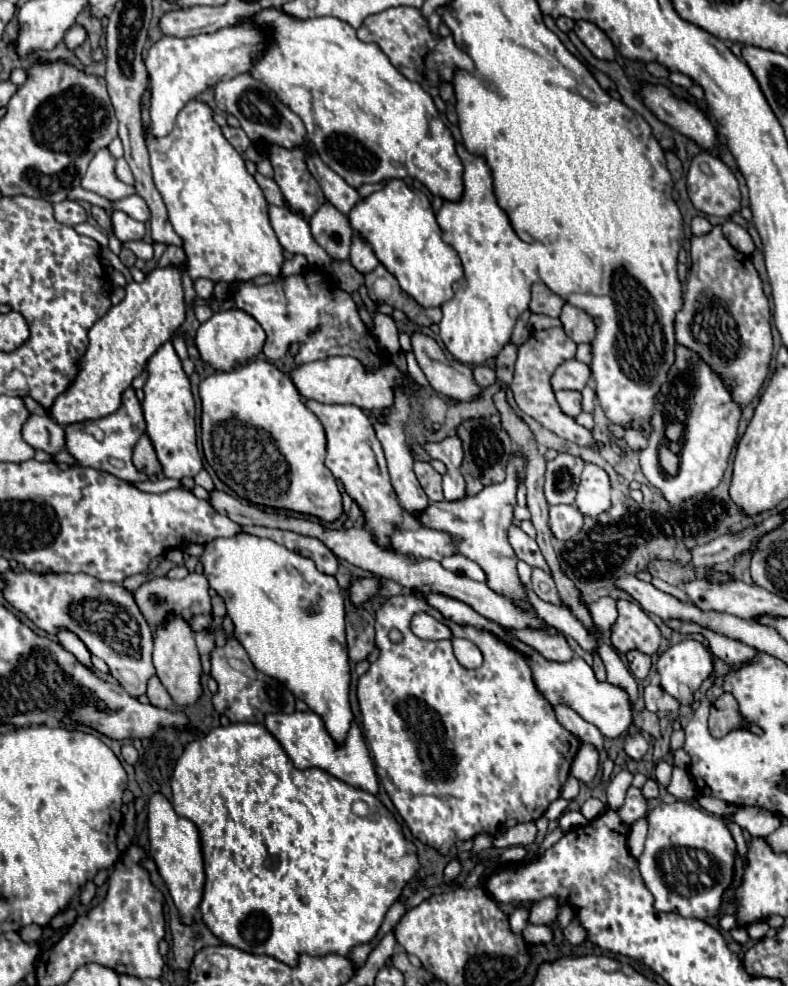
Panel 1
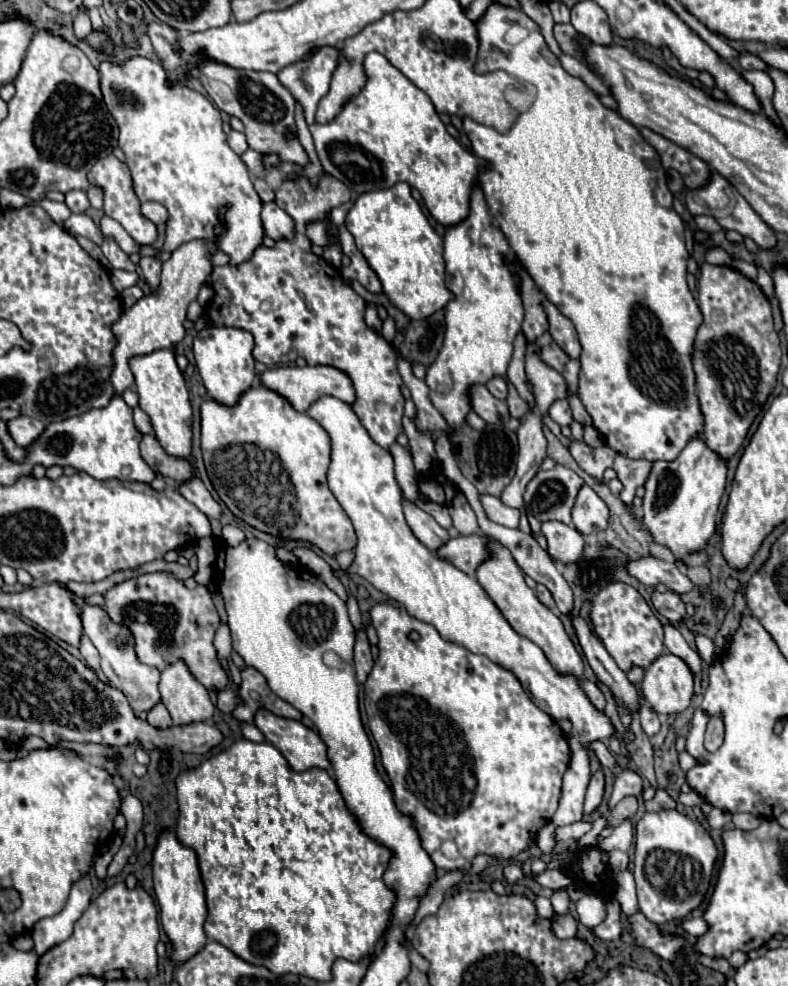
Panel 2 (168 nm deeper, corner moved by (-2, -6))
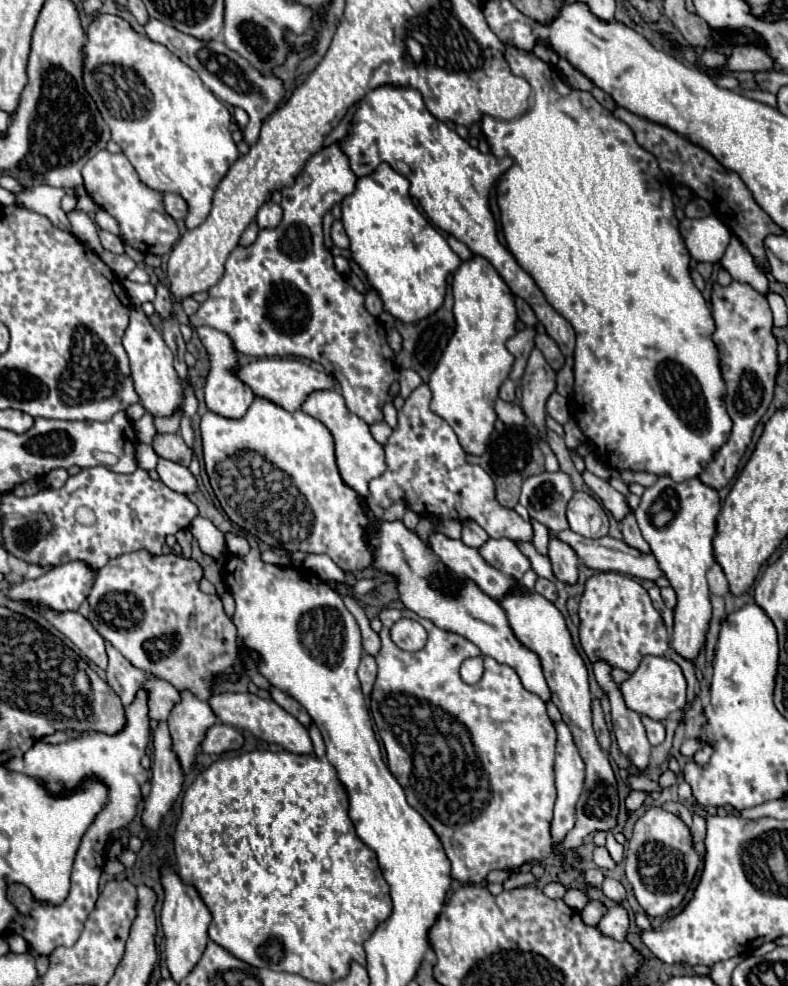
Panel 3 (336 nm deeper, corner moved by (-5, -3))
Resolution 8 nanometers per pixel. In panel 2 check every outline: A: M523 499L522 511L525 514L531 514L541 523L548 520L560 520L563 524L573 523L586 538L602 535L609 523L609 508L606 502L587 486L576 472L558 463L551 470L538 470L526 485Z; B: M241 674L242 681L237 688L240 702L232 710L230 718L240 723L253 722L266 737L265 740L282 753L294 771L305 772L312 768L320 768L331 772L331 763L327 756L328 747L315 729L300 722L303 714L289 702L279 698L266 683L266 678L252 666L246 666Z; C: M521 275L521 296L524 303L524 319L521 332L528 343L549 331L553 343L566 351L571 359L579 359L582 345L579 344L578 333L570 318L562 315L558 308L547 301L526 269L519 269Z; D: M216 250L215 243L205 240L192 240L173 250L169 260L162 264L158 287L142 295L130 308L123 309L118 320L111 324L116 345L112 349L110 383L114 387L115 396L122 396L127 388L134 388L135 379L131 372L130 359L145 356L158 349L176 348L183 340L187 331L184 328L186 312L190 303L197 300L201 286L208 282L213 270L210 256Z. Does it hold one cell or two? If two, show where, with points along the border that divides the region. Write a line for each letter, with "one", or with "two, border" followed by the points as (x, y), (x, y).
A: two, border (584, 484), (579, 488), (574, 500), (570, 513), (571, 522)
B: two, border (253, 721), (253, 716), (261, 708), (271, 711), (276, 716), (299, 721)
C: two, border (546, 301), (542, 305), (547, 315), (549, 330)
D: one

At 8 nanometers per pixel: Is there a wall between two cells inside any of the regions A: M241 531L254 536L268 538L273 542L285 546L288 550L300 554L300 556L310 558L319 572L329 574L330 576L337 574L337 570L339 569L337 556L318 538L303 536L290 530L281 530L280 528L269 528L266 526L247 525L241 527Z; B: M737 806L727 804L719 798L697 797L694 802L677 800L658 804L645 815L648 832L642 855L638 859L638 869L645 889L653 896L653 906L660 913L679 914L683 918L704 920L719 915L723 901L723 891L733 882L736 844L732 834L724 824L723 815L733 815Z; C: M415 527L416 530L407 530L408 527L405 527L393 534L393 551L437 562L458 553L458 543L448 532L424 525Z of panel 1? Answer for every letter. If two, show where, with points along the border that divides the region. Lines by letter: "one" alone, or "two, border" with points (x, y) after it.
A: one
B: two, border (693, 803), (707, 811), (721, 818)
C: one

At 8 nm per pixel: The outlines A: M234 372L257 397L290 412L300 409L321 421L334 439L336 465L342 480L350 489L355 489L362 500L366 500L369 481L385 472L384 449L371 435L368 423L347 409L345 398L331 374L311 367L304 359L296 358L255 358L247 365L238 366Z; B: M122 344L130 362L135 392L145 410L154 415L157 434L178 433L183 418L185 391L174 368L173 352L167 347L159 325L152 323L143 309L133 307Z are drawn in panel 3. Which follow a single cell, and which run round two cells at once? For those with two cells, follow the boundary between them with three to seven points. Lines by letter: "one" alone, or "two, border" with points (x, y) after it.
A: two, border (336, 387), (312, 391), (304, 399), (300, 408)
B: two, border (182, 400), (176, 409), (168, 415), (154, 416)

